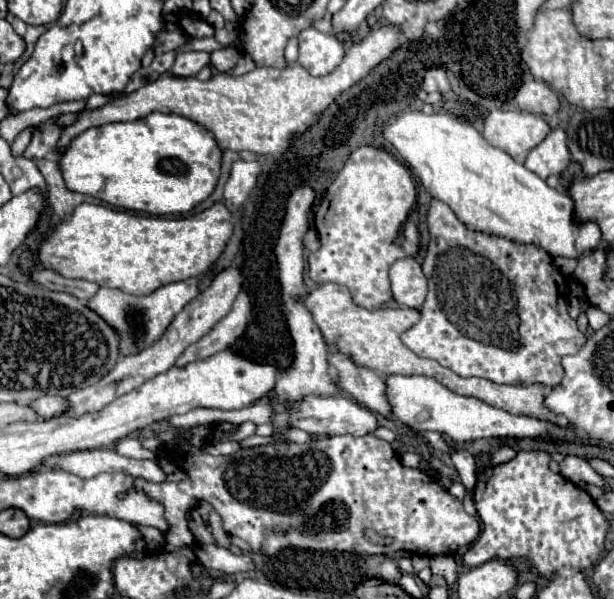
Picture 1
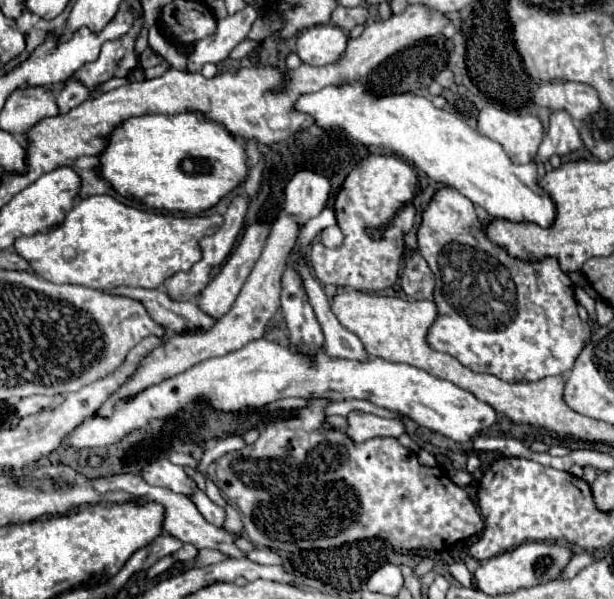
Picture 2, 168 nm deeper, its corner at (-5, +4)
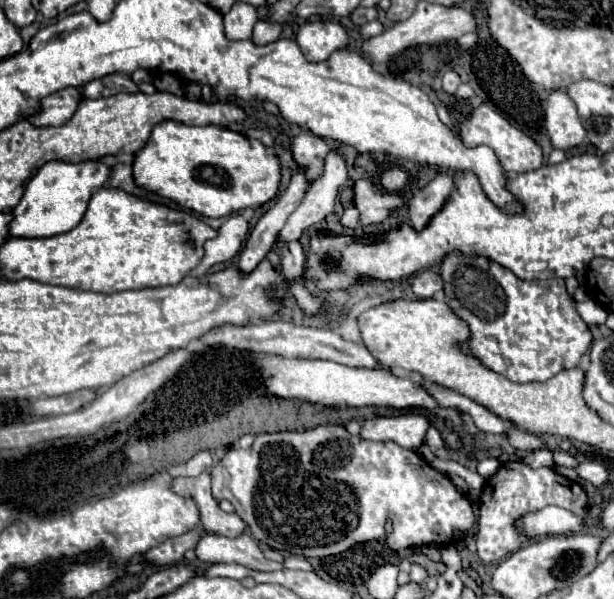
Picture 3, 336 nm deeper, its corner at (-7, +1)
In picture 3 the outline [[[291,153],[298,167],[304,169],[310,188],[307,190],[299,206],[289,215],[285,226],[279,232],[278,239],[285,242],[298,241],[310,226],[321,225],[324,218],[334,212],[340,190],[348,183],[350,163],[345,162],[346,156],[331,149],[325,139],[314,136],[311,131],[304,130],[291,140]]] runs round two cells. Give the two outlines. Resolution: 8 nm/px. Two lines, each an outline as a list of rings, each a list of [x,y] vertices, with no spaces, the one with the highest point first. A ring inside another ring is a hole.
[[[304,130],[291,140],[291,153],[298,167],[304,169],[310,183],[323,172],[325,157],[332,150],[325,139]]]
[[[334,149],[327,154],[321,176],[313,181],[313,183],[310,183],[309,190],[307,190],[299,206],[289,215],[285,226],[283,226],[283,229],[279,232],[278,239],[284,240],[285,242],[298,241],[310,226],[321,225],[324,218],[334,212],[340,190],[349,184],[348,170],[350,163],[345,162],[345,158],[346,156],[344,156],[344,154],[340,154]]]

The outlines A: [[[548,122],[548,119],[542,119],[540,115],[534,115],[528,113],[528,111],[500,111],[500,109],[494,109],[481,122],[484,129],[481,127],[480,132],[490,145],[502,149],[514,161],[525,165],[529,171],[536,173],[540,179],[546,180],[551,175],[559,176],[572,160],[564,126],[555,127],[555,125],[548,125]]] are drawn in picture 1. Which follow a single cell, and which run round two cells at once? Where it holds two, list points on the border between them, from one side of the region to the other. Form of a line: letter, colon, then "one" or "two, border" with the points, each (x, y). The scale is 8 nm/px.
A: two, border (552, 126), (543, 139), (527, 154), (523, 164)

